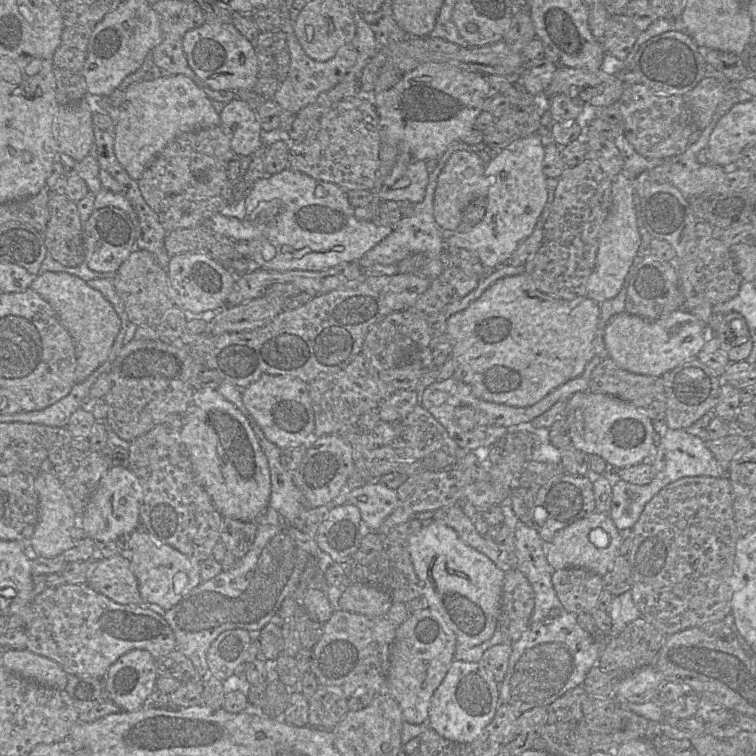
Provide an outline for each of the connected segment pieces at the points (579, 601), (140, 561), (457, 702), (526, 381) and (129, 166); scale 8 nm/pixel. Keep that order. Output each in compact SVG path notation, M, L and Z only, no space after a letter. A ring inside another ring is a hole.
M583 568L555 570L552 583L563 606L574 614L591 614L604 590L603 577Z
M142 526L130 533L129 560L139 584L143 602L154 603L169 610L201 582L200 561L152 537Z
M453 660L431 698L429 727L446 739L471 743L481 736L500 705L499 684L480 662Z
M526 274L508 276L497 280L477 300L473 301L465 310L457 312L449 317L446 324L446 334L452 341L452 355L454 362L453 377L467 384L473 393L480 399L509 405L512 407L529 407L541 401L551 391L562 384L582 375L587 364L596 356L595 336L600 321L600 304L588 297L567 301L542 293L533 279Z
M170 75L128 86L115 126L114 154L128 175L138 181L166 145L178 135L220 126L211 100L190 78Z

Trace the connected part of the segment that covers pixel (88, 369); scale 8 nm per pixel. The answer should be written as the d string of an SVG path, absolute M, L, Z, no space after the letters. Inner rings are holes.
M63 272L38 274L30 289L51 306L59 322L70 335L76 357L74 384L83 382L106 359L120 330L120 319L104 296L82 279Z

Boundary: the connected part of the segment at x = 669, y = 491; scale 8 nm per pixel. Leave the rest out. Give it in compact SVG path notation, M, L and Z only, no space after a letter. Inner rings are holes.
M709 476L684 477L670 483L657 493L645 506L638 521L633 527L634 538L629 552L629 561L632 570L632 596L641 615L659 629L664 635L701 626L707 623L723 621L732 608L732 565L734 563L736 544L740 535L734 519L732 487L728 477L715 478Z

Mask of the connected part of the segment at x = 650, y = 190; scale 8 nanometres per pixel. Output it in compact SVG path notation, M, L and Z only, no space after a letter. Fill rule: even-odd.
M651 171L640 173L633 181L634 204L637 218L641 217L644 226L654 239L667 241L674 248L676 258L686 254L687 245L697 237L694 216L690 202L669 182L658 183L652 180Z

